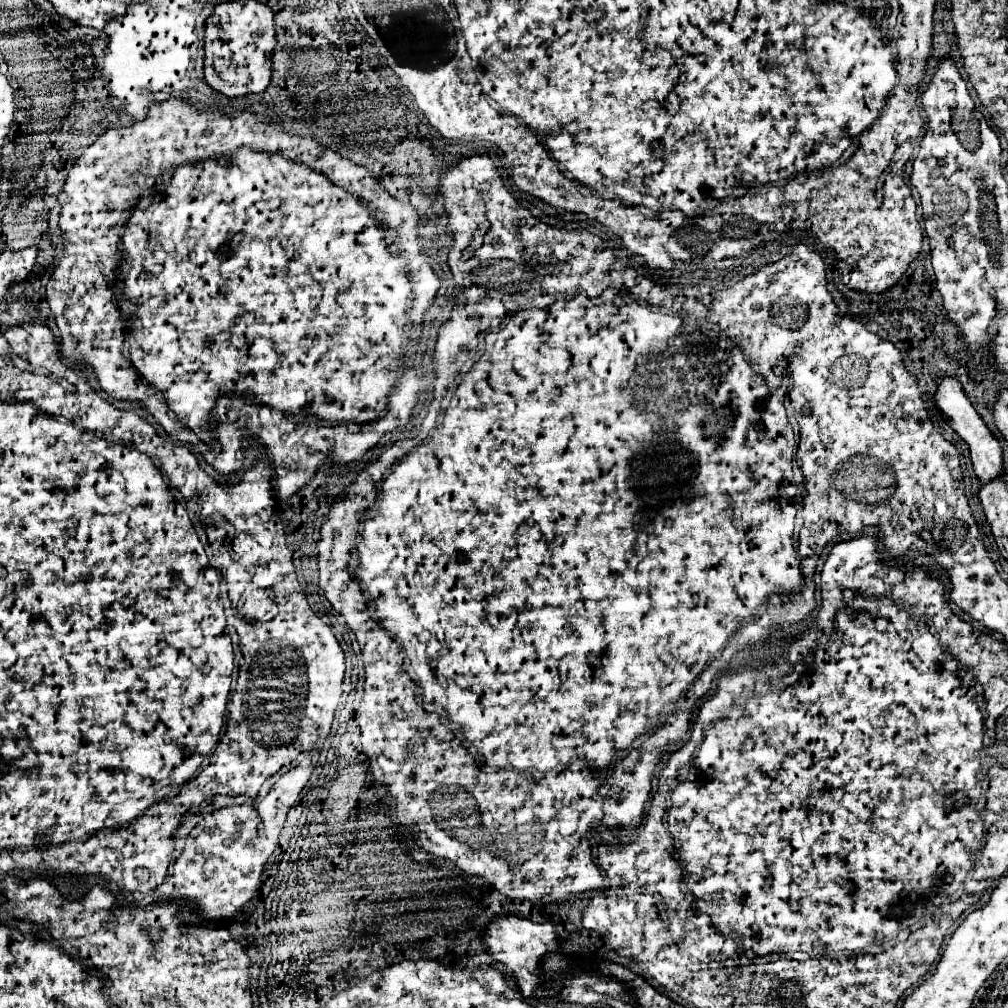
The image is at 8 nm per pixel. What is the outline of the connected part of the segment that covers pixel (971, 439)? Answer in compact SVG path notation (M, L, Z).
M943 375L937 381L937 391L935 391L935 405L939 407L939 411L943 413L943 419L959 433L959 437L969 445L971 451L971 461L973 461L973 469L977 473L977 477L981 479L981 483L987 483L999 475L1003 475L1003 459L1001 459L1001 445L995 439L995 435L987 429L987 425L983 423L983 419L979 417L979 413L975 411L975 407L971 405L969 397L965 395L961 383L957 377L949 377Z

